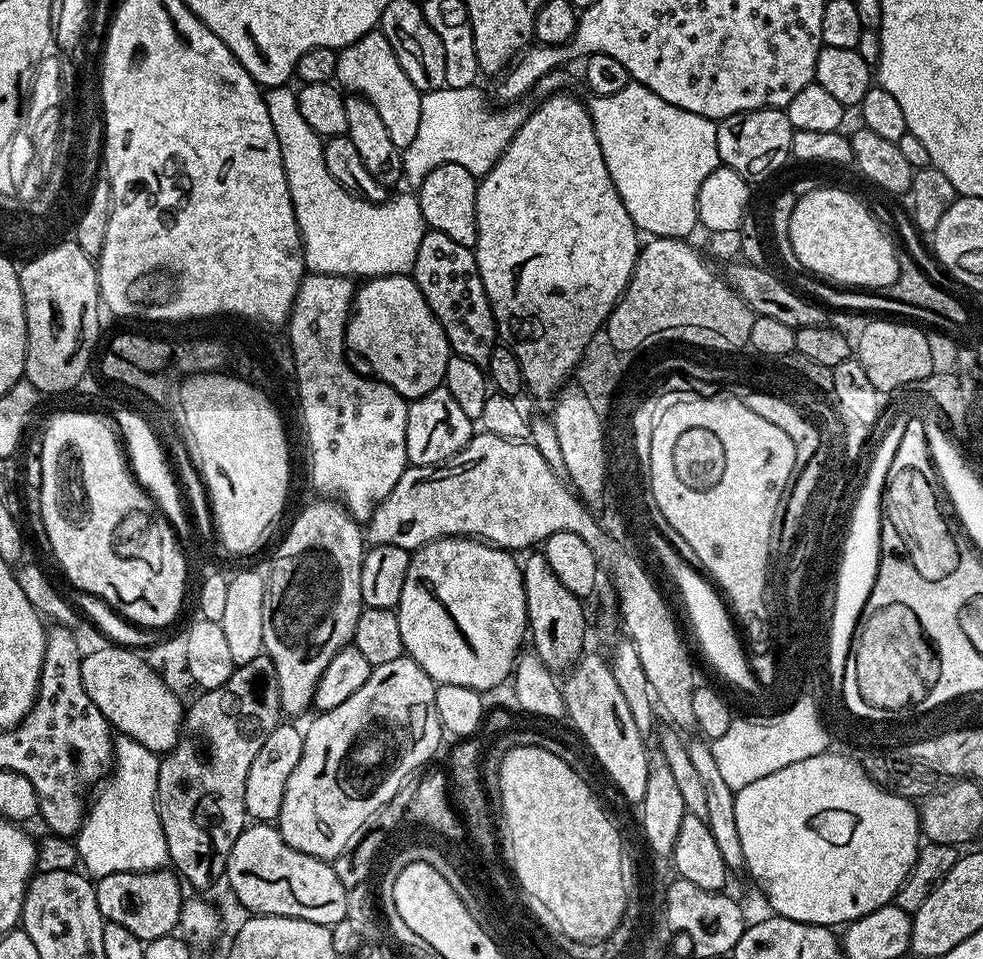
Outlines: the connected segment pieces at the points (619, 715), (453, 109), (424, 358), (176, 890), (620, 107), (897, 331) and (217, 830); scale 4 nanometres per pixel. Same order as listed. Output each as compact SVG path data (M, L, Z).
M581 655L567 673L568 681L563 681L564 706L567 719L572 720L574 727L580 731L582 739L588 743L590 751L596 755L604 772L616 783L616 788L632 803L639 805L646 794L646 778L650 755L644 749L641 729L624 711L626 698L622 698L622 690L618 690L618 682L614 682L612 665L600 656Z
M445 86L433 92L425 92L421 95L420 105L422 114L418 118L418 134L414 142L410 142L410 146L406 149L406 176L413 182L424 180L426 174L430 174L430 170L443 164L466 166L466 170L470 170L472 176L483 178L498 163L500 155L504 153L506 146L514 138L514 134L530 115L529 109L520 108L524 106L500 106L497 112L492 112L480 86L470 88Z
M411 275L365 279L356 290L348 332L368 332L364 352L372 363L371 371L405 400L417 400L443 385L450 355L448 339Z
M172 870L159 872L119 872L95 881L98 910L110 924L126 926L139 940L171 936L179 929L180 915L186 901L186 888Z
M630 82L626 86L626 90L618 90L618 94L592 96L589 101L586 104L586 111L588 117L592 120L594 134L598 134L598 146L602 146L602 158L606 158L606 170L610 170L610 178L614 182L614 186L618 190L622 202L626 206L630 218L636 223L637 229L644 234L649 232L647 235L652 238L691 237L691 232L697 231L698 228L698 221L696 219L696 195L698 194L698 190L702 186L702 182L706 182L706 174L710 174L715 168L721 167L718 142L716 141L717 121L707 120L705 116L699 116L698 114L690 114L690 110L682 110L678 106L674 106L670 102L658 98L658 94L654 94L654 90L650 90L646 86L635 82Z
M876 320L873 324L866 325L860 332L858 359L861 366L866 370L866 375L870 377L870 382L874 382L874 386L882 394L889 394L888 392L894 391L895 388L907 389L912 382L918 382L919 379L924 379L933 373L930 349L927 342L928 332L925 329L916 328L920 326L912 322L899 323L895 324L892 320Z
M261 654L254 658L254 662L237 666L222 686L201 691L199 695L192 708L190 704L187 709L186 731L181 735L179 745L161 759L156 809L166 834L171 867L189 889L197 888L197 893L204 894L219 876L221 879L225 875L230 850L244 832L249 819L246 774L250 774L250 765L254 758L258 758L262 742L266 742L266 738L270 738L272 731L282 722L278 670L274 670L274 662L267 654Z

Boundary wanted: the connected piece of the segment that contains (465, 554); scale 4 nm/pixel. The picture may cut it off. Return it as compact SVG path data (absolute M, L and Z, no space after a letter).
M444 536L411 553L410 570L402 585L402 598L394 611L408 659L418 662L437 685L464 686L481 694L507 681L521 655L520 643L528 632L524 573L506 548L467 536Z

